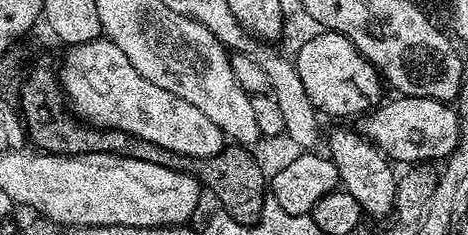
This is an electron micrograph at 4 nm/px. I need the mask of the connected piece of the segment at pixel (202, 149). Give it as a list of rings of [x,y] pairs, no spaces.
[[[110,39],[75,43],[67,51],[70,52],[63,57],[62,71],[60,67],[57,77],[71,112],[79,120],[108,131],[123,131],[197,159],[222,151],[221,129],[200,113],[200,109],[142,77]]]

